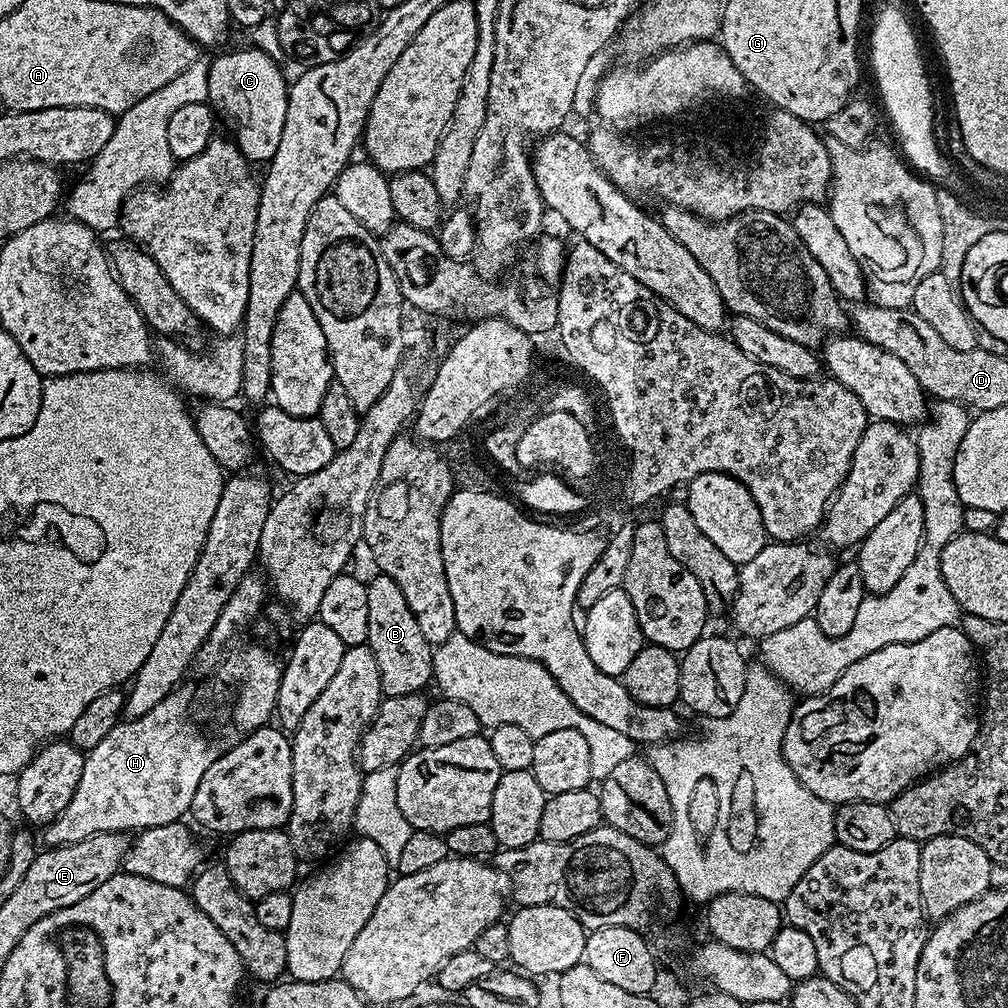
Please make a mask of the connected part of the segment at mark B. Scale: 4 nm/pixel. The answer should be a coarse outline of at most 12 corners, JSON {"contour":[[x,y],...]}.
{"contour":[[394,578],[367,581],[367,645],[384,696],[433,683],[422,638]]}

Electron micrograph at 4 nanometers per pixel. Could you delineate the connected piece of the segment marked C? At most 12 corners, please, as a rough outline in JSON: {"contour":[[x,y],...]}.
{"contour":[[256,48],[208,65],[207,103],[250,162],[278,154],[290,84]]}

